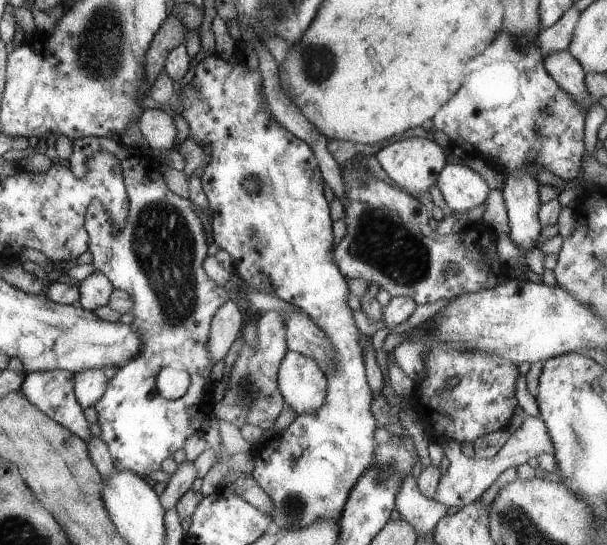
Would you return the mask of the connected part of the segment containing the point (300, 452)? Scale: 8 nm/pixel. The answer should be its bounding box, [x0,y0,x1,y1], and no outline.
[175,41,378,528]

